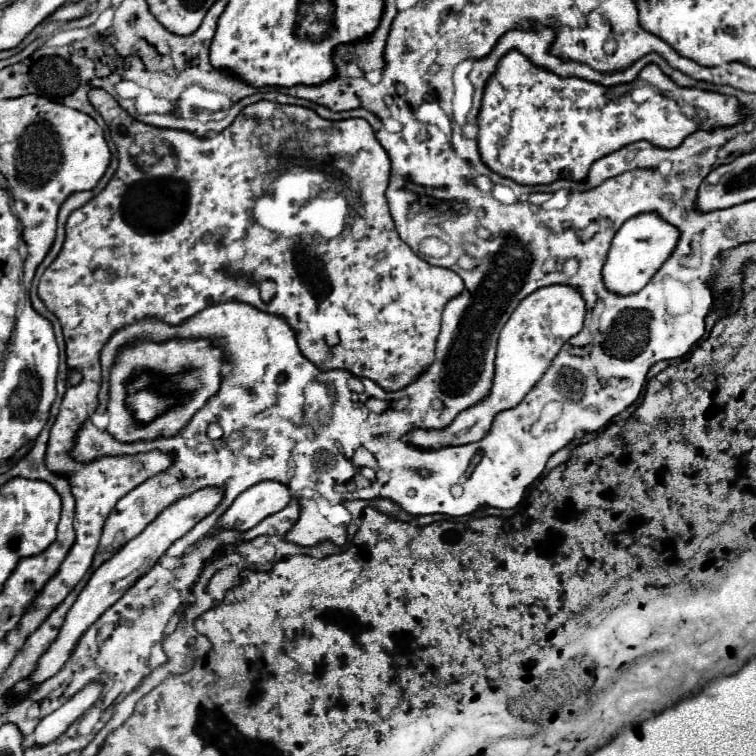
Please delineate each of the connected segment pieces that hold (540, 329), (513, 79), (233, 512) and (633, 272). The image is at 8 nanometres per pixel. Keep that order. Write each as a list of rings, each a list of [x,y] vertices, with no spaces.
[[[545,286],[529,294],[511,314],[507,324],[503,326],[499,334],[497,344],[497,358],[495,358],[495,378],[493,386],[487,398],[483,398],[479,404],[463,410],[457,414],[457,418],[441,430],[423,430],[413,428],[407,432],[407,442],[419,450],[431,450],[431,448],[447,448],[447,446],[463,446],[481,440],[491,430],[491,424],[495,416],[503,410],[515,408],[525,394],[541,380],[541,376],[547,372],[549,364],[557,356],[557,352],[563,348],[563,344],[581,332],[585,318],[585,302],[581,294],[571,286]]]
[[[509,50],[497,64],[495,72],[489,76],[481,110],[477,116],[477,146],[481,160],[487,168],[497,172],[503,178],[511,178],[523,186],[551,184],[559,178],[569,178],[575,182],[585,180],[591,164],[619,148],[647,140],[657,148],[677,148],[687,136],[695,130],[715,130],[735,126],[745,120],[743,106],[733,96],[719,92],[707,92],[699,88],[681,88],[669,76],[665,76],[657,64],[647,64],[639,76],[629,84],[619,84],[605,88],[601,84],[579,80],[579,78],[561,78],[537,64],[531,64],[527,56],[519,50]]]
[[[275,480],[259,482],[237,496],[233,506],[221,516],[219,524],[223,524],[223,528],[233,528],[239,532],[249,530],[263,518],[283,510],[291,498],[293,496],[287,484]]]
[[[647,212],[647,214],[639,214],[627,220],[617,230],[611,242],[611,248],[607,252],[607,260],[601,270],[607,290],[621,296],[639,292],[653,278],[653,274],[663,266],[663,262],[671,256],[677,240],[679,240],[679,230],[667,224],[665,220],[661,220],[659,214]]]

